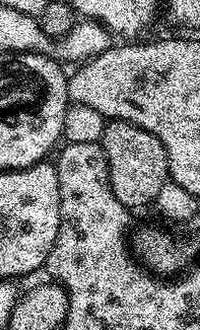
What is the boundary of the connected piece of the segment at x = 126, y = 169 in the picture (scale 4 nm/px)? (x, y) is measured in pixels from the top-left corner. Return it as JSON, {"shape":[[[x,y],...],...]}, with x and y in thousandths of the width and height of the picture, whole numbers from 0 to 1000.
{"shape":[[[555,364],[530,373],[495,433],[535,479],[545,561],[575,600],[595,600],[595,612],[615,612],[615,624],[650,636],[705,630],[720,618],[760,621],[785,603],[795,573],[815,567],[815,552],[850,542],[815,430],[795,430],[775,406],[655,370]]]}

